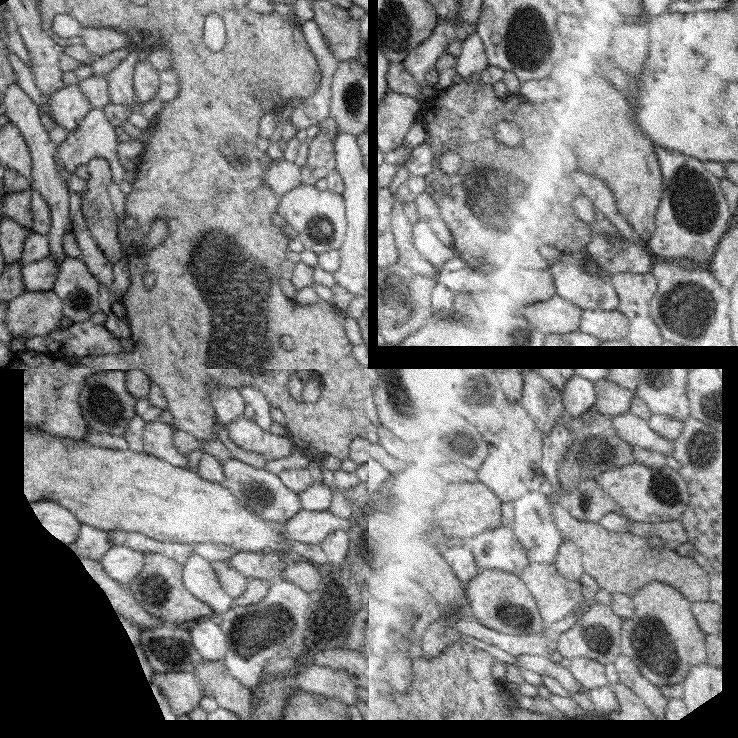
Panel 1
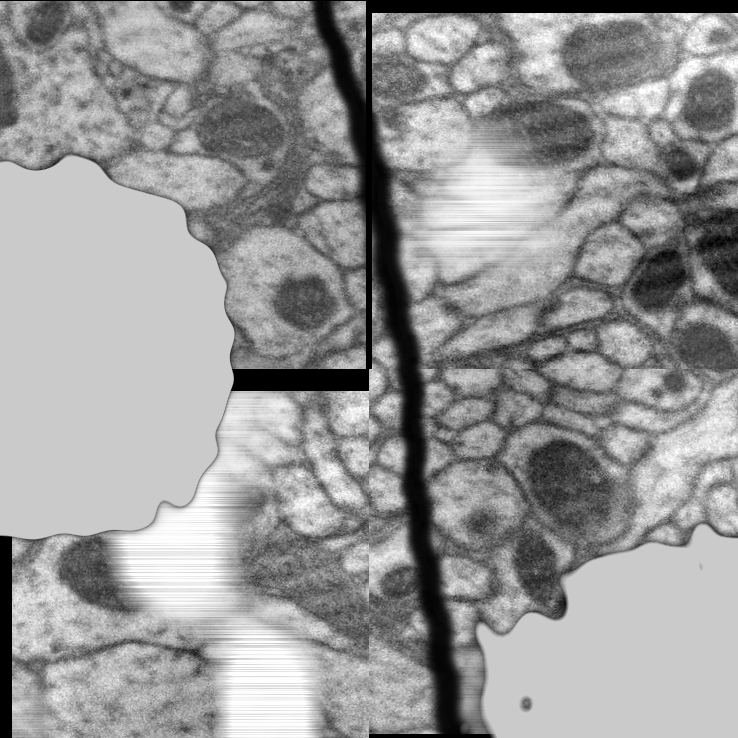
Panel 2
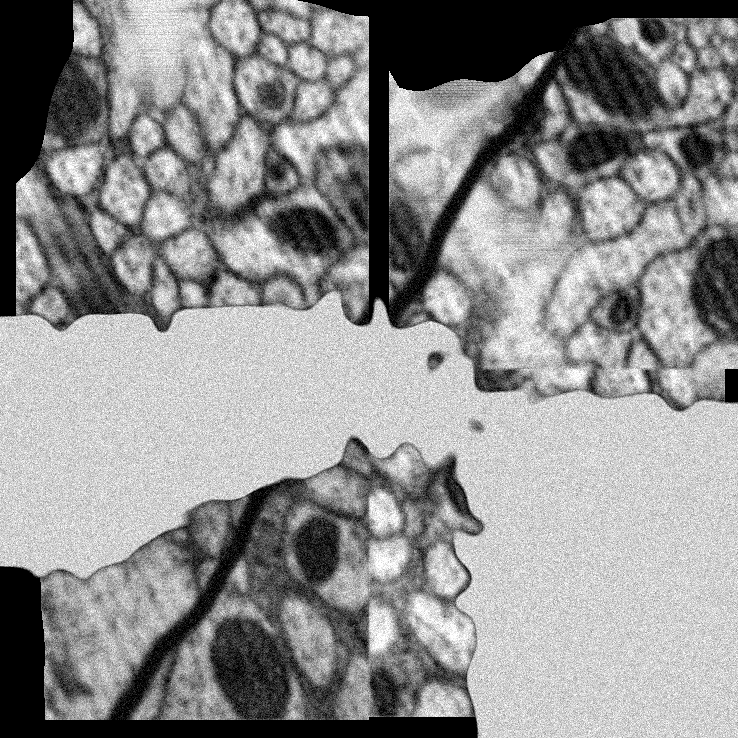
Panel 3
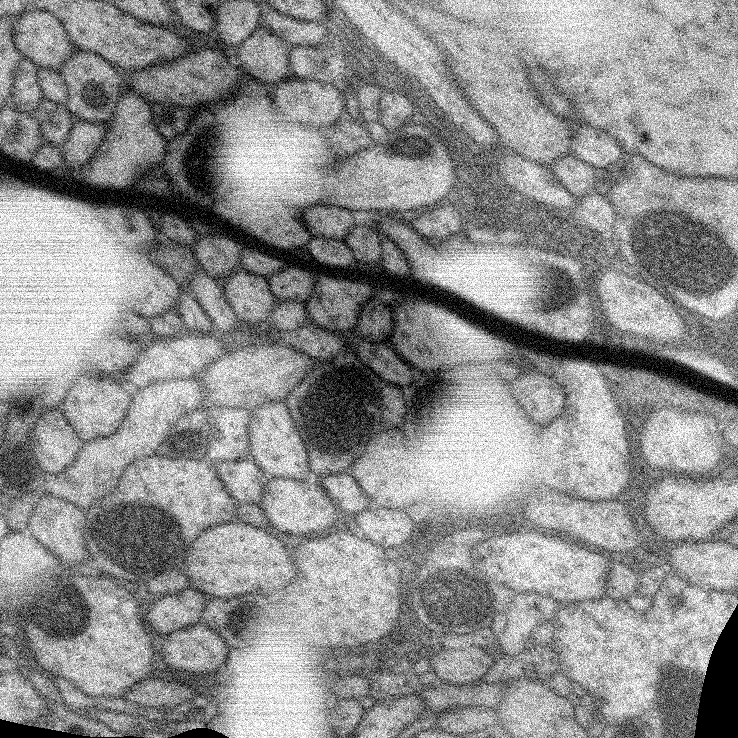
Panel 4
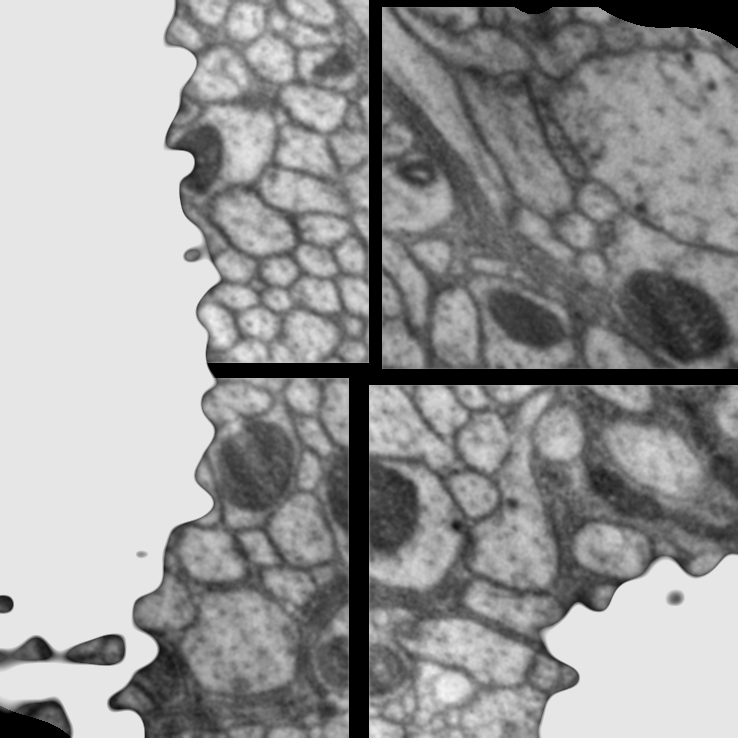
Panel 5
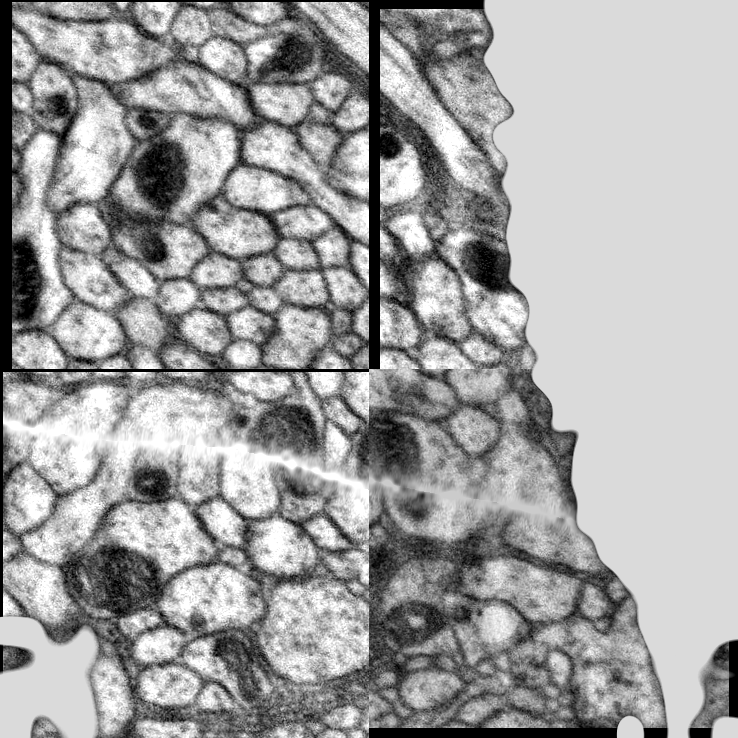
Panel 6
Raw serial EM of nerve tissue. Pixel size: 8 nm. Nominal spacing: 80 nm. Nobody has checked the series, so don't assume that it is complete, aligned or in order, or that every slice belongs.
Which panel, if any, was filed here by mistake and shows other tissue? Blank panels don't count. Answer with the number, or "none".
1

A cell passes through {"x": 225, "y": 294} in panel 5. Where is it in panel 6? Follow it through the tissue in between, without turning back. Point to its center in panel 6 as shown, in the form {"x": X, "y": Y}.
{"x": 223, "y": 301}

